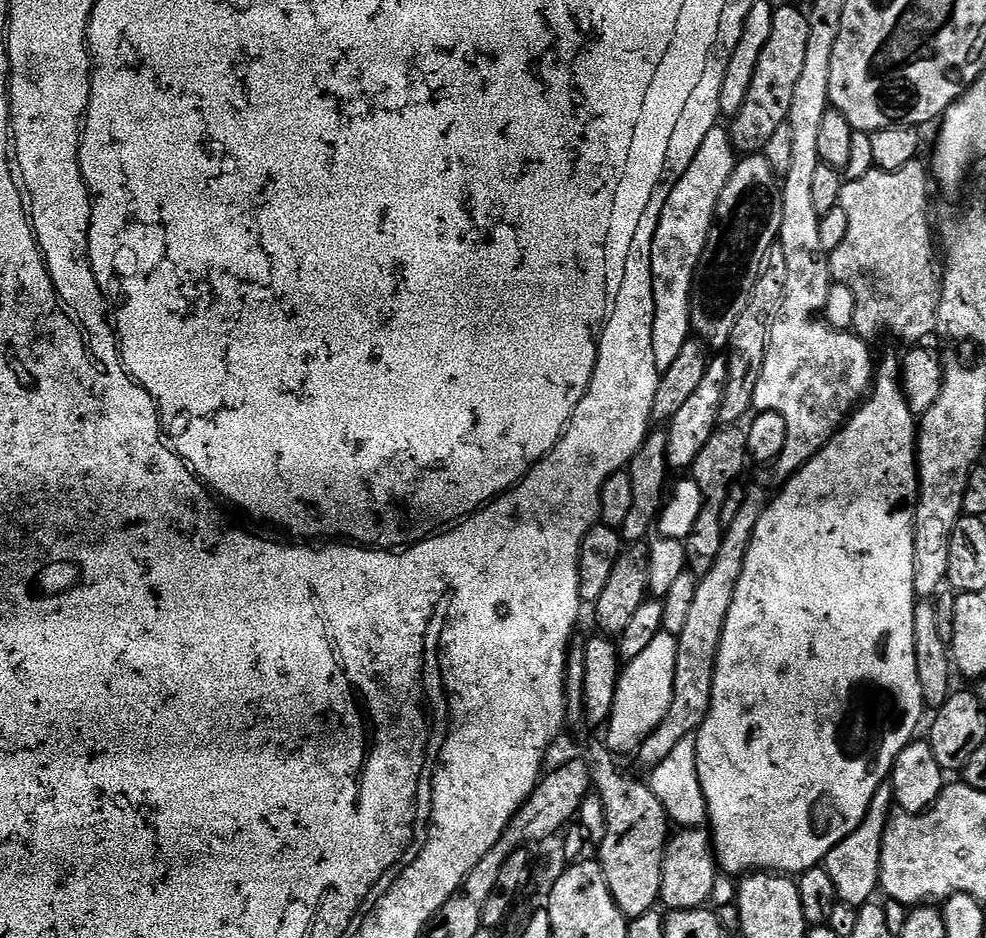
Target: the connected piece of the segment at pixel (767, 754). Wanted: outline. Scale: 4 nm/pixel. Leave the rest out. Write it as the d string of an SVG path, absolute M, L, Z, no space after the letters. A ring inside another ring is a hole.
M892 360L879 365L874 376L870 395L848 417L843 428L828 441L817 456L812 457L799 472L787 477L784 489L775 493L768 509L762 514L754 530L754 538L748 547L742 578L738 590L734 590L734 602L726 618L722 642L716 659L714 690L706 722L695 733L697 740L697 774L701 782L705 806L708 808L707 823L710 825L710 839L714 845L716 863L721 873L729 872L735 878L753 872L775 872L777 874L799 874L819 868L827 856L844 838L851 834L866 818L871 809L874 794L880 785L889 779L898 754L912 743L917 735L916 727L926 713L922 698L922 686L918 683L918 662L914 654L914 610L918 603L916 595L916 563L914 562L914 530L916 529L916 502L920 494L920 473L916 459L916 438L918 420L911 410L901 383L901 369ZM876 679L892 694L896 711L889 723L886 738L874 758L867 762L849 760L840 756L836 748L835 732L840 720L842 702L847 691L862 682Z

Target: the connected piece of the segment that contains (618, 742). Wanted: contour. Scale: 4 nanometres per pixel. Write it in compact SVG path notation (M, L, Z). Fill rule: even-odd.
M660 631L638 658L627 663L616 687L614 706L606 726L605 747L613 755L631 755L641 742L657 728L673 701L674 667L677 662L677 640Z

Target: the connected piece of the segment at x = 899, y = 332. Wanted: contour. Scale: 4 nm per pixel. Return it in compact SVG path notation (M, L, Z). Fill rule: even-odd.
M919 159L906 162L906 166L902 166L902 170L882 170L873 167L862 178L857 180L848 180L844 188L840 191L840 203L838 207L846 210L848 215L848 225L846 226L846 238L842 238L842 242L829 255L828 268L832 272L832 278L835 283L845 284L846 287L854 294L854 302L856 309L854 310L854 322L852 328L855 335L861 340L875 342L883 332L893 332L900 340L905 340L908 346L916 346L924 342L929 335L930 337L936 331L936 323L938 322L938 306L942 303L942 264L936 261L936 252L932 249L932 228L928 225L928 180L930 184L930 172L927 167L920 165Z

